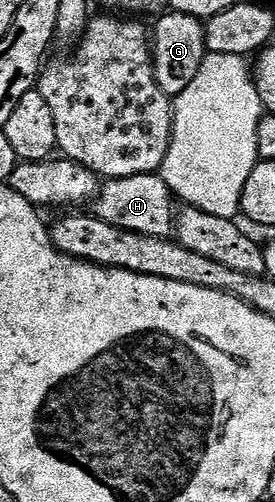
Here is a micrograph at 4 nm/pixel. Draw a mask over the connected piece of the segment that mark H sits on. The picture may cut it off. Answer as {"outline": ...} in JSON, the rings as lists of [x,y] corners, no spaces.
{"outline":[[[135,175],[121,179],[109,179],[99,188],[94,200],[94,214],[118,229],[130,229],[134,233],[146,233],[159,239],[169,238],[174,231],[174,196],[166,181],[159,175]]]}

